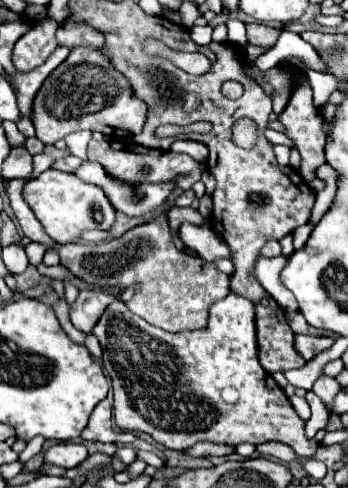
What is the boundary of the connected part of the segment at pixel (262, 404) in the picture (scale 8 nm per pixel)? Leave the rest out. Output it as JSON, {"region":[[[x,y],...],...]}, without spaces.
{"region":[[[229,293],[227,297],[223,297],[221,301],[211,303],[209,309],[209,325],[207,329],[201,331],[179,331],[179,333],[167,333],[159,327],[149,325],[145,319],[137,317],[135,313],[131,313],[127,309],[127,305],[119,299],[115,299],[109,309],[105,309],[105,313],[101,315],[101,319],[97,321],[97,325],[93,327],[93,335],[97,335],[101,347],[103,347],[103,367],[109,373],[111,381],[113,381],[113,395],[115,395],[115,421],[121,429],[129,429],[129,431],[143,431],[147,435],[151,435],[157,443],[165,445],[167,449],[189,449],[199,441],[211,441],[211,443],[225,443],[225,445],[239,445],[239,443],[253,443],[253,445],[261,445],[267,441],[279,441],[289,445],[299,457],[313,457],[317,451],[317,443],[315,439],[307,439],[305,437],[305,421],[295,413],[295,409],[289,405],[289,399],[285,397],[285,393],[281,391],[281,387],[273,381],[273,377],[261,367],[259,369],[259,359],[257,359],[257,333],[255,333],[255,305],[253,301],[239,297],[237,293]]]}

